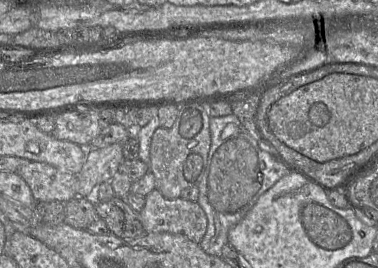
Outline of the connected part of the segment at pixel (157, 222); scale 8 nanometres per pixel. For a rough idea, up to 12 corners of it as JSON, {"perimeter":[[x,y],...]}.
{"perimeter":[[157,188],[139,215],[146,233],[199,244],[207,217],[198,202]]}

